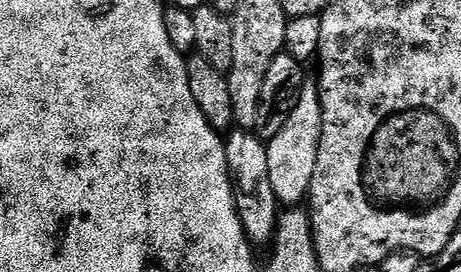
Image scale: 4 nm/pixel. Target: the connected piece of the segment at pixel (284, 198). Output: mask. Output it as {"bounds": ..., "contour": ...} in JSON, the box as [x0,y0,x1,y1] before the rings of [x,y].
{"bounds":[267,79,322,206],"contour":[[[312,79],[305,80],[302,95],[298,95],[298,103],[294,105],[294,111],[290,113],[290,119],[286,121],[286,127],[274,135],[272,141],[267,142],[270,155],[270,184],[274,186],[274,195],[279,199],[281,206],[296,205],[305,200],[310,191],[310,183],[314,179],[314,166],[318,164],[318,147],[322,139],[322,103],[320,102],[320,90],[317,82]]]}

